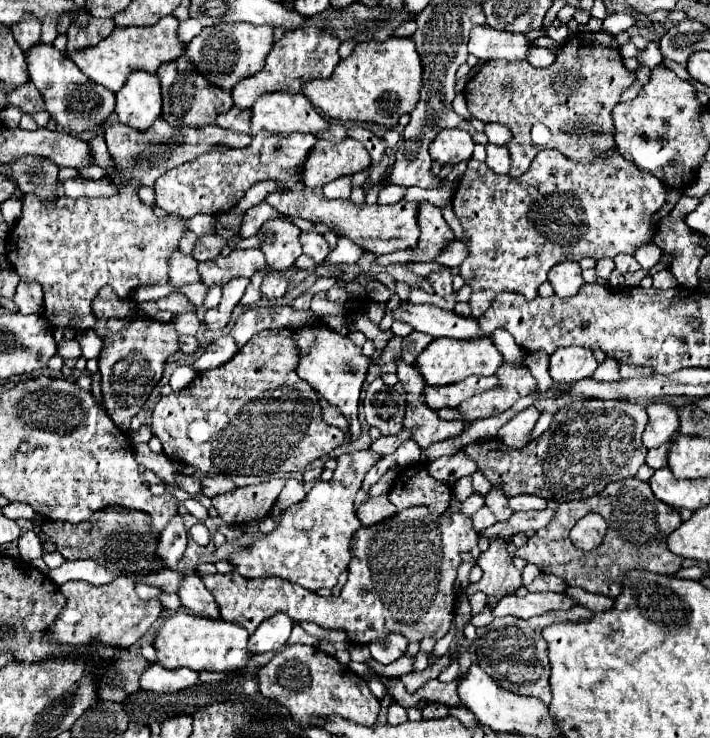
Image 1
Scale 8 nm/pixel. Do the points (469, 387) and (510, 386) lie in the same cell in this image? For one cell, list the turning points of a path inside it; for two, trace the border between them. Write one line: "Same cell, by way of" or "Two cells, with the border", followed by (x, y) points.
Two cells, with the border (454, 409), (473, 396), (498, 388), (500, 380), (496, 375)

